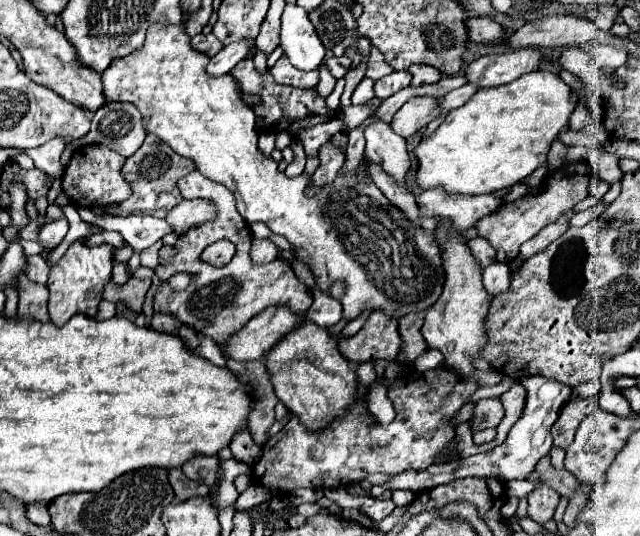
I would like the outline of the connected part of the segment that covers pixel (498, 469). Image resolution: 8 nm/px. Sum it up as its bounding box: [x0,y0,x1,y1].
[371,375,571,497]

